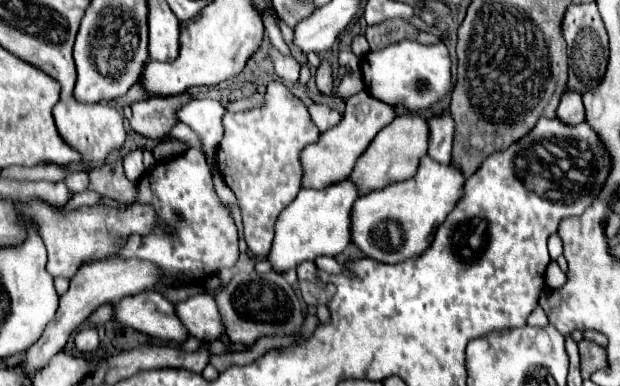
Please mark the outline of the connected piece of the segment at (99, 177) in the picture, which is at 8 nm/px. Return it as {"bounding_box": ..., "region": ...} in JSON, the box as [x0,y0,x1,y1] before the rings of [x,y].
{"bounding_box":[90,160,136,204],"region":[[[120,160],[116,164],[102,164],[90,170],[90,190],[120,204],[132,204],[136,198],[136,184],[124,176]]]}

